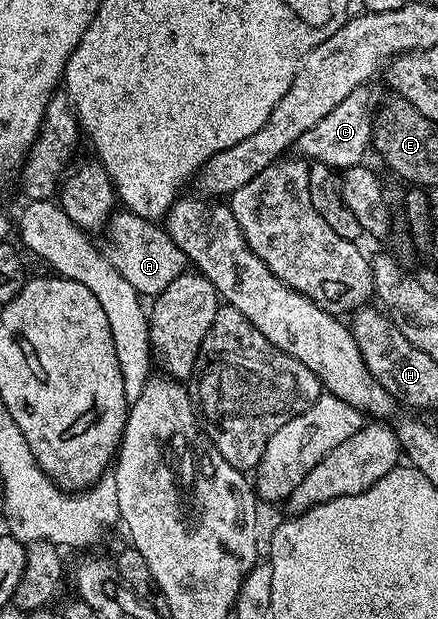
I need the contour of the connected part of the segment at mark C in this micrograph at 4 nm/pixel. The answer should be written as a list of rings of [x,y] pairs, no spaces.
[[[364,85],[354,89],[334,111],[315,123],[311,130],[305,131],[295,146],[300,151],[298,154],[306,160],[322,162],[338,171],[360,164],[364,160],[363,155],[372,146],[373,127],[379,107],[373,87]]]

